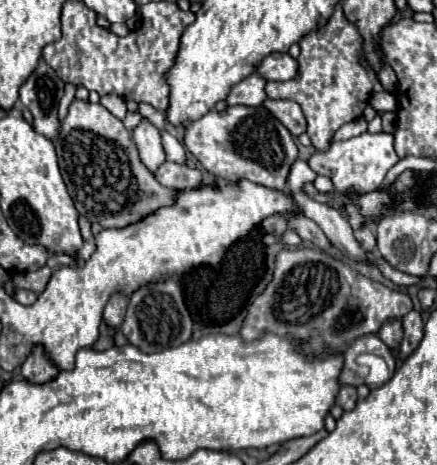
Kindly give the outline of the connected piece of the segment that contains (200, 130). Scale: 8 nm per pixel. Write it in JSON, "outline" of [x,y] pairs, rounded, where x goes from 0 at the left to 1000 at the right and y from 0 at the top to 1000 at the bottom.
{"outline":[[[522,228],[513,241],[485,237],[426,271],[421,314],[494,383],[517,391],[572,387],[636,413],[654,409],[664,353],[682,335],[664,284],[654,284],[654,275],[604,228]]]}

